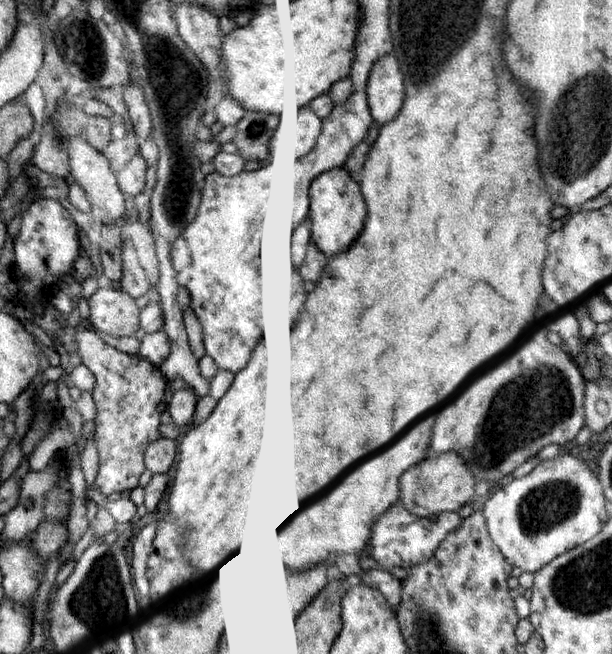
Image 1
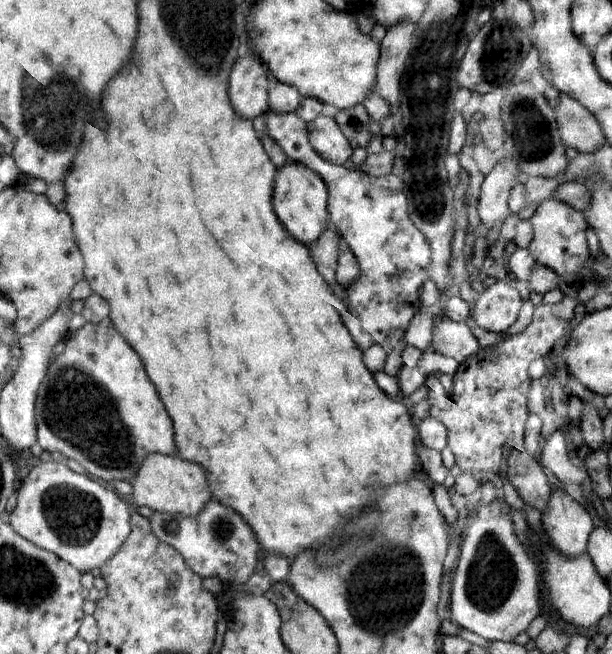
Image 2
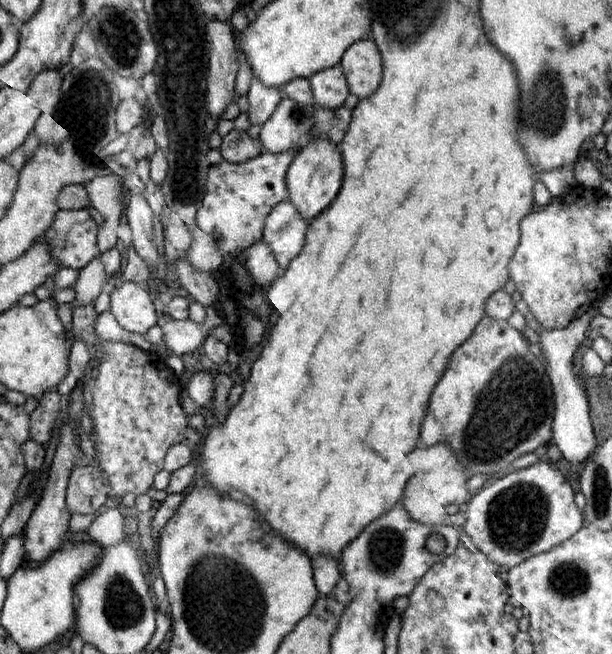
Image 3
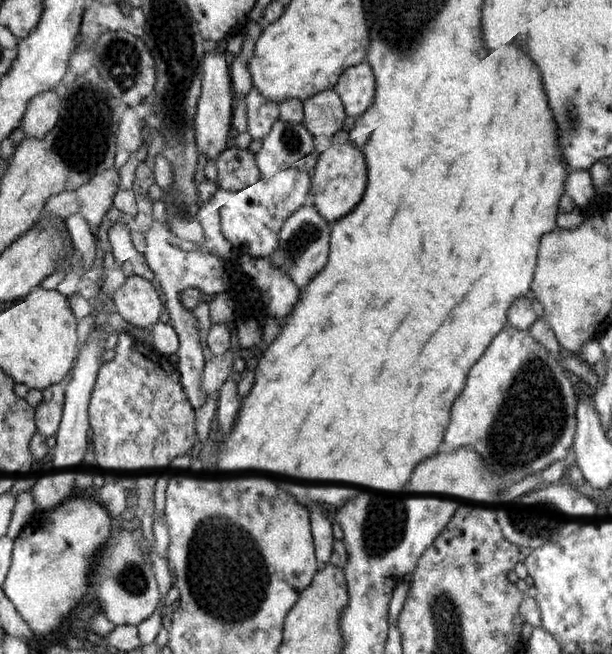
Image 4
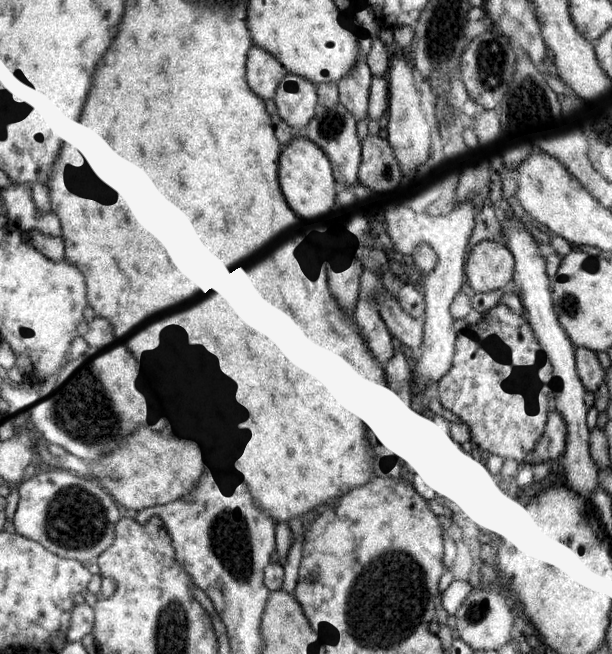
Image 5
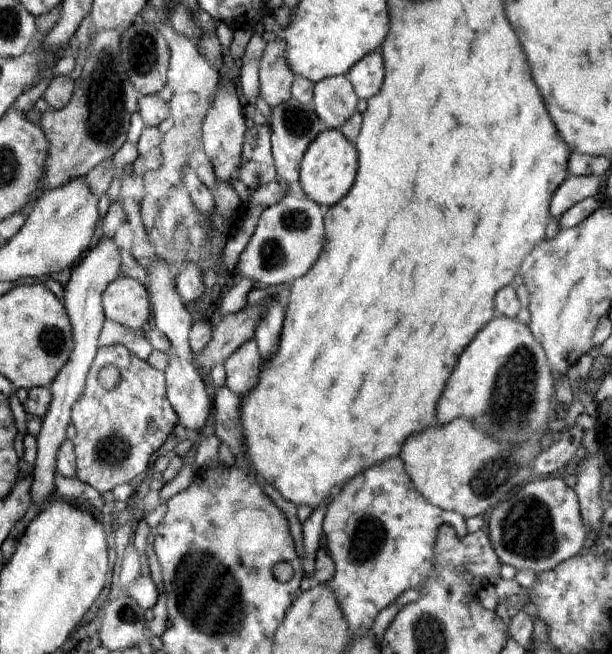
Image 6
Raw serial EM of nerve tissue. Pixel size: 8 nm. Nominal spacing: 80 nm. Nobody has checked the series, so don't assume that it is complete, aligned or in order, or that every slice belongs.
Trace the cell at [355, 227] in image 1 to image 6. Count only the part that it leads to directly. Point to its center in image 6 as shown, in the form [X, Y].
[328, 171]

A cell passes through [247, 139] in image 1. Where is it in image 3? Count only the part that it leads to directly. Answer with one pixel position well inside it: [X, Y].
[263, 100]

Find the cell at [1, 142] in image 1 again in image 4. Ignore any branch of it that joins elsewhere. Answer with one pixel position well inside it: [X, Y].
[42, 114]

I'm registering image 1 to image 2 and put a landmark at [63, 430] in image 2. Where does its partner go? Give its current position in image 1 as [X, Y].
[550, 419]

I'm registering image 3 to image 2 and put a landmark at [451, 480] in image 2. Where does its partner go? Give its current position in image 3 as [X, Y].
[159, 497]

